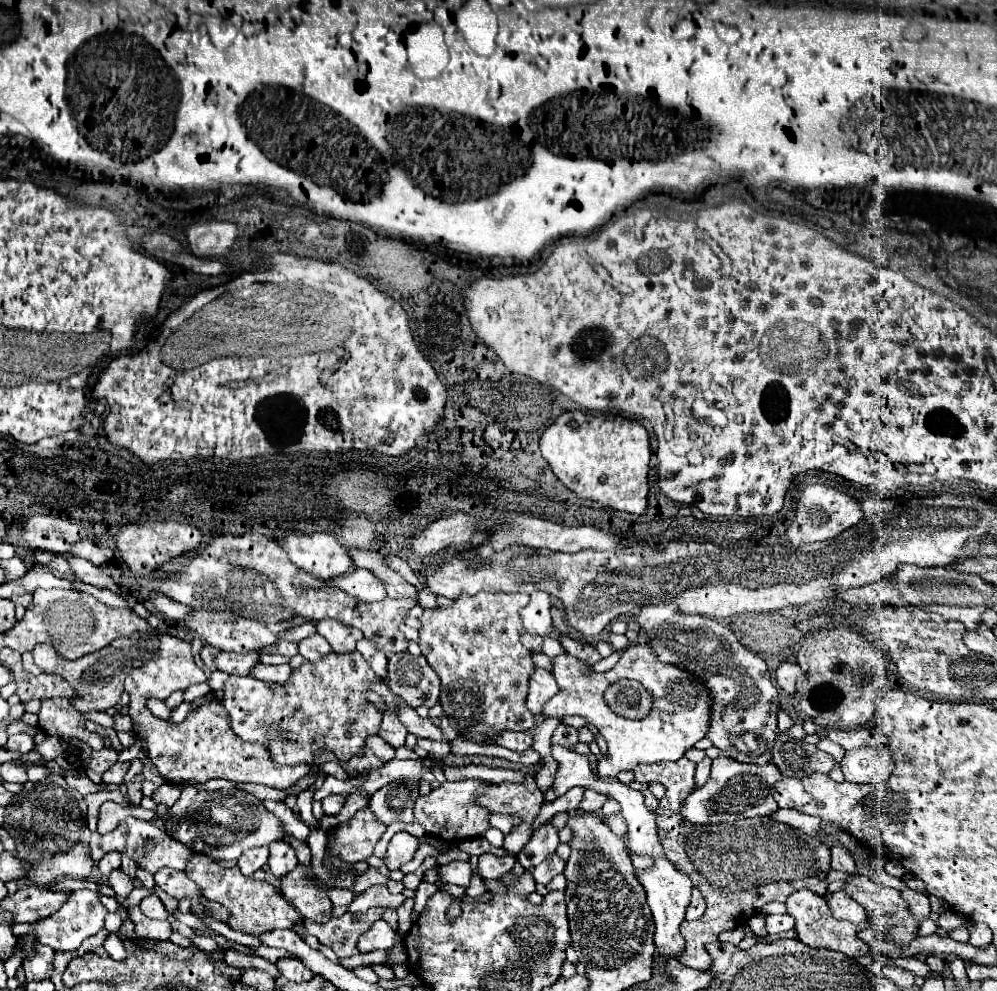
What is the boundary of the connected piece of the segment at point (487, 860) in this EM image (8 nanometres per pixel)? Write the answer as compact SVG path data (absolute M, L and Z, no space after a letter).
M483 854L479 856L479 874L483 880L499 878L507 872L511 872L515 864L515 856L495 856L495 854Z

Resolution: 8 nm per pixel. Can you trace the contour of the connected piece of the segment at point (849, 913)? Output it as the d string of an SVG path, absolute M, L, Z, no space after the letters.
M839 890L839 892L833 892L827 896L829 900L829 906L831 906L831 912L837 920L849 920L853 922L859 930L867 928L869 922L867 922L867 912L863 910L863 906L859 906L849 894L845 894L845 890Z

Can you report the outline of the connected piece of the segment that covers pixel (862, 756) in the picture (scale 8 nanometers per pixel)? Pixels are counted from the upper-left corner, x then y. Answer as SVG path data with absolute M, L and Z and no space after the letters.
M863 748L849 750L841 760L841 772L847 782L855 784L871 784L871 782L887 782L895 764L891 760L889 748Z

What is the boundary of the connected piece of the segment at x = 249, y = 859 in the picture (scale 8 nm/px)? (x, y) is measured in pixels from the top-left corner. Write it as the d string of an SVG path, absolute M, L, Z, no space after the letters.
M251 848L247 852L241 854L241 858L237 860L237 866L241 868L241 872L245 876L251 876L255 870L259 870L261 866L267 864L267 858L269 858L269 848Z

